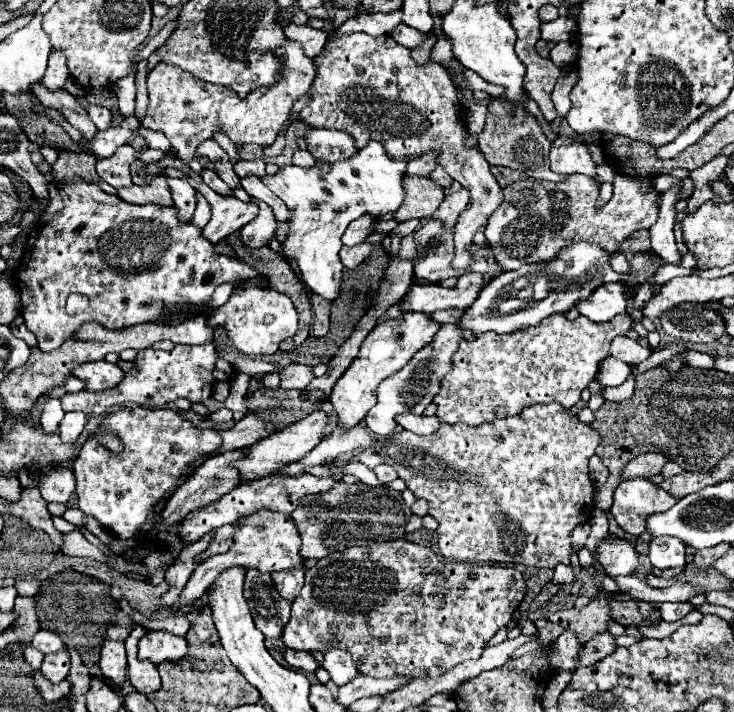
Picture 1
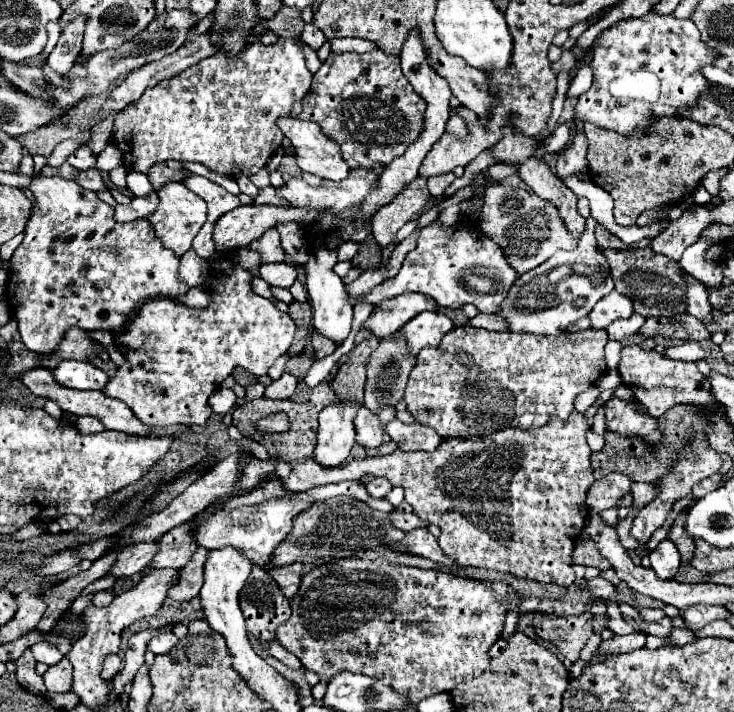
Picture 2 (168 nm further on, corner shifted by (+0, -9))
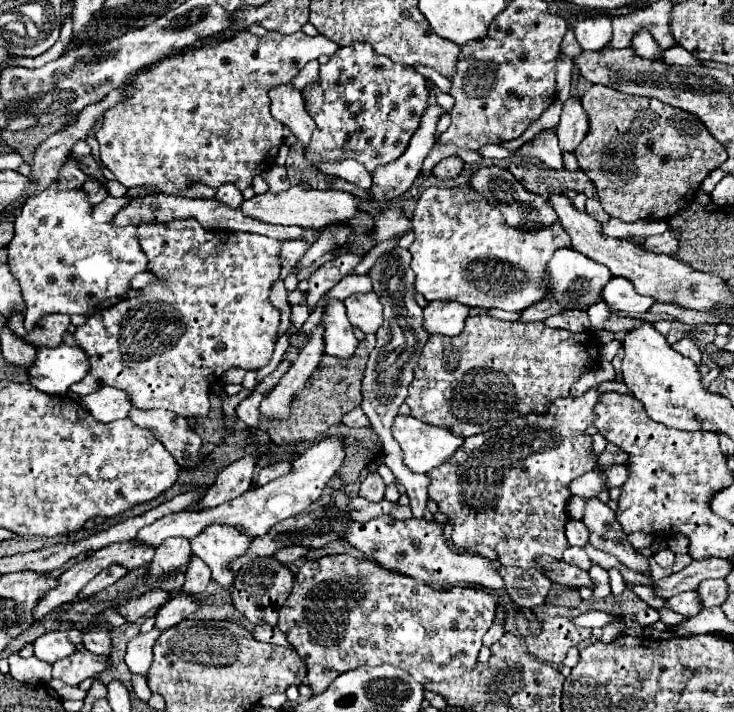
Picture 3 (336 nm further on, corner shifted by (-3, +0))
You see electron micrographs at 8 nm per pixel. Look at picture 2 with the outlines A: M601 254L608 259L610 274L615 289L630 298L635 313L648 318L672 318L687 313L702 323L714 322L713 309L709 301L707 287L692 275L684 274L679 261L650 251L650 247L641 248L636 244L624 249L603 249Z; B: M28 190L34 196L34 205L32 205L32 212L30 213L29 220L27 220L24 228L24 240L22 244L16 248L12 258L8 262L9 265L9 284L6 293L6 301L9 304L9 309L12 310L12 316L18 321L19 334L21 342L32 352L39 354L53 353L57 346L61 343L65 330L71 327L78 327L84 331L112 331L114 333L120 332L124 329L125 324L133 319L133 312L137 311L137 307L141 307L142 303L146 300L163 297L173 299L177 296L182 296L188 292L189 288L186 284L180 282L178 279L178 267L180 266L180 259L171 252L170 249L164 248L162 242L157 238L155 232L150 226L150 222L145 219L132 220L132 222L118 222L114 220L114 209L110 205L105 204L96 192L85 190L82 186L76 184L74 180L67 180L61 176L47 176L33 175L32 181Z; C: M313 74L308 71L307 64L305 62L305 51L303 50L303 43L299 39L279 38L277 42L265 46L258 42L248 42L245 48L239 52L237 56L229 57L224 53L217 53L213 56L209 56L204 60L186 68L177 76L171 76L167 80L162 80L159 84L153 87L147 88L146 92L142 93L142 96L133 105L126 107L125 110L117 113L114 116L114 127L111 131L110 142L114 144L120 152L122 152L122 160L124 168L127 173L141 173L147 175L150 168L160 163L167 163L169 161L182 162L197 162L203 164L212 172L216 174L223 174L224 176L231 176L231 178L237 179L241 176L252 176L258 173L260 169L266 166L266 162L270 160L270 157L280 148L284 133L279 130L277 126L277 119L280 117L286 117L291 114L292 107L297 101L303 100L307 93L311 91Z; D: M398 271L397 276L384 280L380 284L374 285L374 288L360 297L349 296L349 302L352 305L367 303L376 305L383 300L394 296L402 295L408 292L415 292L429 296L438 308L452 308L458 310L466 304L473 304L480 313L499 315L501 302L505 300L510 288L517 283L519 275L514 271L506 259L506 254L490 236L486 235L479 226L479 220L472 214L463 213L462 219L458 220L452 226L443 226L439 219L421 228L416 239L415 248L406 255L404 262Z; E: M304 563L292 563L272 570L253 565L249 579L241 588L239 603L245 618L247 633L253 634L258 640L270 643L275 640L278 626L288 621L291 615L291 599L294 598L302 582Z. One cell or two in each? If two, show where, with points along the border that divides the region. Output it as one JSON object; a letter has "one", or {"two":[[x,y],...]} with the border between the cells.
{"A":{"two":[[684,274],[686,293],[687,312]]},"B":"one","C":"one","D":"one","E":{"two":[[269,570],[268,572],[271,577],[289,600]]}}

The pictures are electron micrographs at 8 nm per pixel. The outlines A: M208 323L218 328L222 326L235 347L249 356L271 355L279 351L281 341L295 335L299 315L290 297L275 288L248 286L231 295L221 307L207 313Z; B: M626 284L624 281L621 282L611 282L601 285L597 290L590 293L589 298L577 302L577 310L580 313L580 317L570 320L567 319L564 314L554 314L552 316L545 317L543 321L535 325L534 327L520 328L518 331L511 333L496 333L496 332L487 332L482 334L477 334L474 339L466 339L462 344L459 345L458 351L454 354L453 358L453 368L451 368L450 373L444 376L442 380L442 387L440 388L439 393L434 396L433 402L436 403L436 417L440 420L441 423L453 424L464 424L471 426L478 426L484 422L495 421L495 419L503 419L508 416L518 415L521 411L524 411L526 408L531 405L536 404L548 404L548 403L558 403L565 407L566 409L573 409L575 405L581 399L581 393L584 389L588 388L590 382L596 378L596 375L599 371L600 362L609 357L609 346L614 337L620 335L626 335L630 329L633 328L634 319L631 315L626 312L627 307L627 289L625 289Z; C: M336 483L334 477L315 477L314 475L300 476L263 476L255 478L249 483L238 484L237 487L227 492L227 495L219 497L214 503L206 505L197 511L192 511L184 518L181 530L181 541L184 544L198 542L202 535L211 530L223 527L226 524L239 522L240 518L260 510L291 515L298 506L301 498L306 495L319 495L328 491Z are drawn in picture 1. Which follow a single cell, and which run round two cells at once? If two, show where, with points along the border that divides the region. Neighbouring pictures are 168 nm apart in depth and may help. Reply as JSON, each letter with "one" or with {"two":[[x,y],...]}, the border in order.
{"A":"one","B":{"two":[[625,312],[619,313],[612,320],[603,322],[595,322],[580,315]]},"C":"one"}

